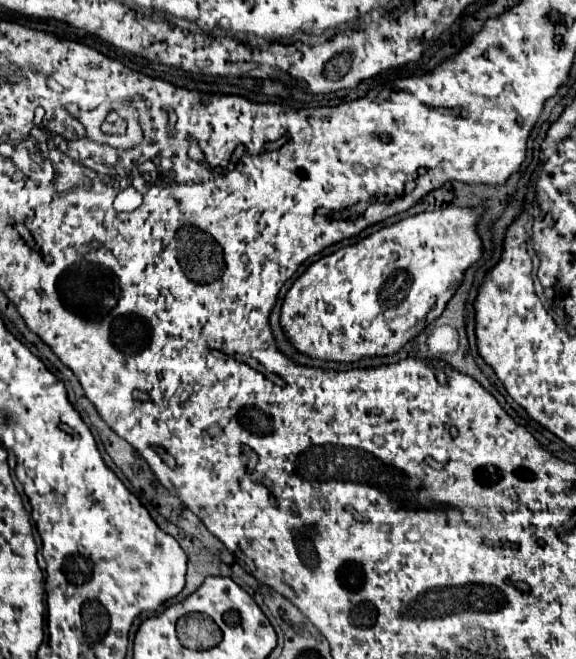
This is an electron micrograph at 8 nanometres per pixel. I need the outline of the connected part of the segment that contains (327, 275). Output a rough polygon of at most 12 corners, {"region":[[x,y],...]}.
{"region":[[481,208],[421,212],[313,262],[281,330],[391,356],[481,258]]}

